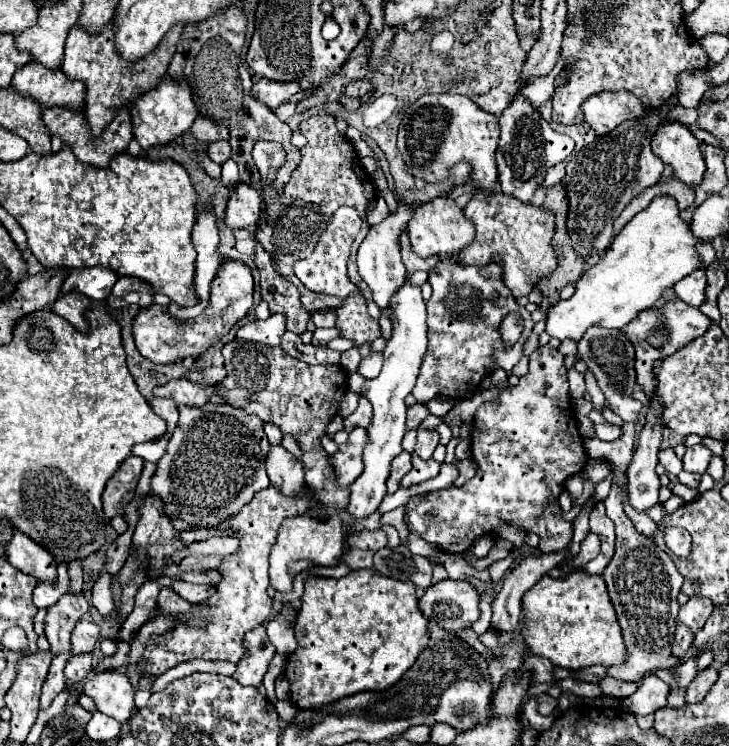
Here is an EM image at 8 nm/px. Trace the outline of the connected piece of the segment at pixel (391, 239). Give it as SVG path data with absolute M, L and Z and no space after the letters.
M443 182L443 184L427 184L425 190L419 190L419 188L413 188L407 196L401 198L401 206L395 214L389 214L389 218L385 218L381 224L377 226L371 226L369 234L365 236L365 240L361 242L359 246L359 252L357 252L357 266L359 266L359 274L361 278L367 282L367 286L371 288L373 292L373 302L379 306L379 308L389 308L389 302L393 298L393 294L397 294L397 290L405 284L405 276L407 276L407 270L401 262L401 254L399 254L399 234L403 232L401 226L405 226L409 220L411 220L411 212L409 212L409 206L413 202L429 202L433 200L435 196L441 196L443 192L451 190L451 184Z

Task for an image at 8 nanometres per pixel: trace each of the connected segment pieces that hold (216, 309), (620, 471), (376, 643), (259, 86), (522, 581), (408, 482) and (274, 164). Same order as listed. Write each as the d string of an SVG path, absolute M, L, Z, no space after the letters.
M227 260L211 284L209 306L193 320L179 322L163 306L147 306L133 320L133 338L137 350L153 364L169 364L183 358L199 358L209 346L217 344L241 318L253 308L253 276L251 270L237 262Z
M623 424L621 430L623 434L617 440L601 442L599 438L589 438L585 440L585 448L587 454L599 454L601 458L613 462L613 484L609 496L605 498L605 508L607 516L615 522L617 544L615 544L615 556L603 572L603 580L607 584L609 598L613 602L619 626L623 630L627 660L621 666L609 666L607 676L625 682L635 682L635 672L639 672L639 658L653 658L653 664L679 664L679 660L671 656L671 644L675 634L675 618L679 612L677 594L681 590L683 578L673 560L667 556L667 552L663 552L651 538L637 532L633 522L625 514L623 508L623 502L627 498L625 470L633 460L633 442L637 430L635 424Z
M377 570L349 572L345 578L319 578L305 580L305 592L297 616L297 650L287 658L285 678L291 684L291 702L301 710L333 704L357 692L381 692L401 680L413 666L421 650L427 646L427 618L417 606L415 586L395 578L385 578Z
M261 78L257 84L253 84L251 94L255 100L267 104L271 110L277 110L281 104L289 102L293 94L297 94L301 88L297 82L273 82Z
M569 546L561 552L553 554L535 554L519 560L519 564L509 572L505 578L505 584L501 592L495 596L491 608L493 608L493 618L491 626L501 630L501 632L511 632L517 628L519 618L521 618L521 598L523 594L541 580L547 572L553 568L561 566L569 554Z
M413 452L413 468L403 476L401 488L409 488L409 486L415 486L415 484L421 484L425 480L435 478L437 474L439 474L439 464L435 460L421 460Z
M257 142L257 146L253 148L253 160L261 172L263 184L269 186L275 178L277 168L285 160L285 150L277 142Z

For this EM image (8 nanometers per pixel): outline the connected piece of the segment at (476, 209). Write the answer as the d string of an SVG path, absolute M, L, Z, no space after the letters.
M475 192L463 212L473 222L477 234L473 244L459 252L459 264L487 266L489 262L493 262L495 256L499 256L503 268L503 282L515 298L529 296L535 282L539 282L543 276L549 276L557 268L555 252L551 246L555 216L543 212L543 208L517 202L517 198L509 198L501 192Z

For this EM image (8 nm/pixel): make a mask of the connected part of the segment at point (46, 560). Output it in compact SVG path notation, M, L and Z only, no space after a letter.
M15 530L13 538L5 542L5 558L15 568L35 576L37 580L53 582L57 578L57 562L53 560L53 556L19 530Z

